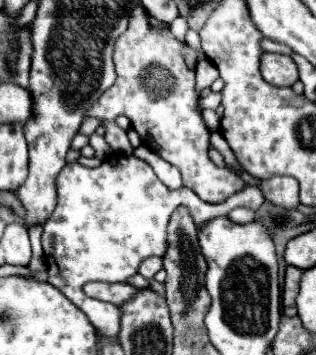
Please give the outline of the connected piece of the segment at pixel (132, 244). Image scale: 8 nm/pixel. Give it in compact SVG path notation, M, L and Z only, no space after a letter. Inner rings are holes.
M112 154L98 168L84 168L78 162L66 164L58 176L58 206L42 234L48 282L88 316L98 334L118 338L120 310L110 302L86 296L82 290L86 282L126 282L138 272L144 258L164 256L168 218L178 206L188 206L194 222L202 226L210 218L228 216L236 206L258 210L262 202L262 192L246 184L236 196L220 204L208 204L188 188L166 188L154 170L136 156Z

